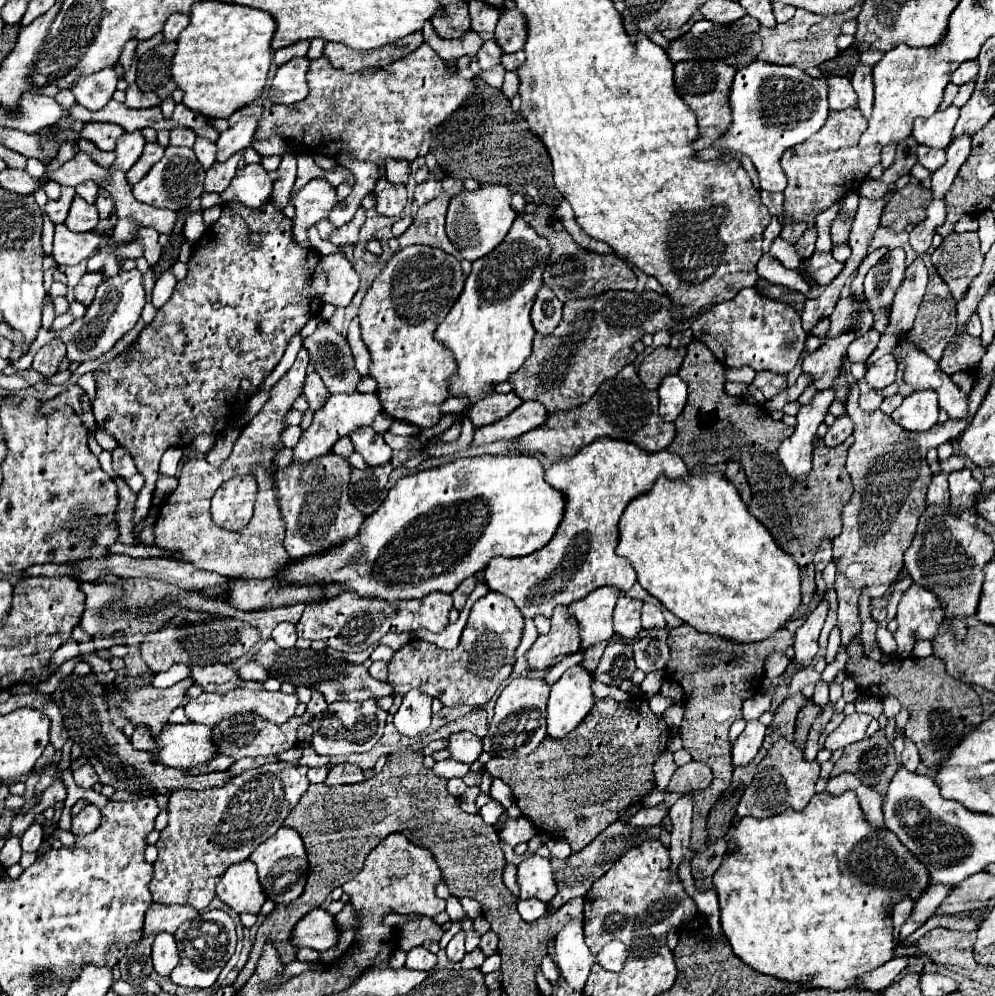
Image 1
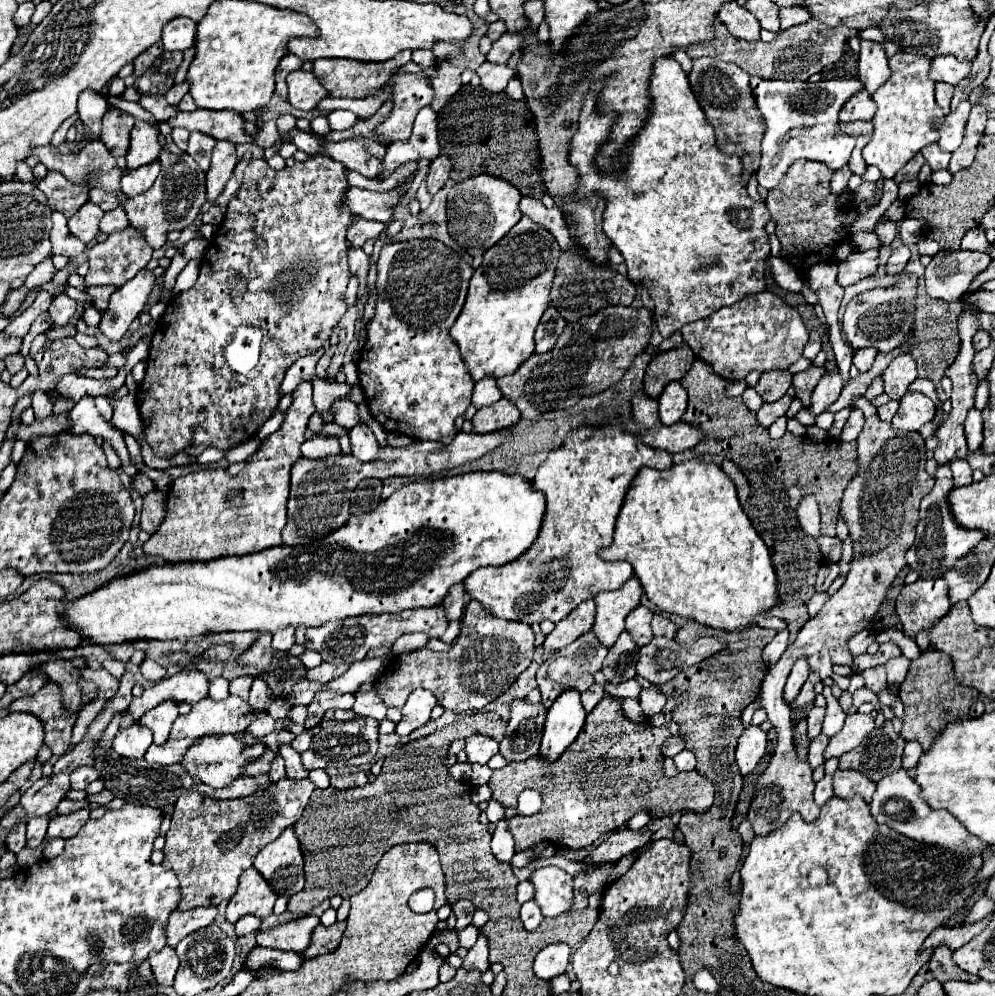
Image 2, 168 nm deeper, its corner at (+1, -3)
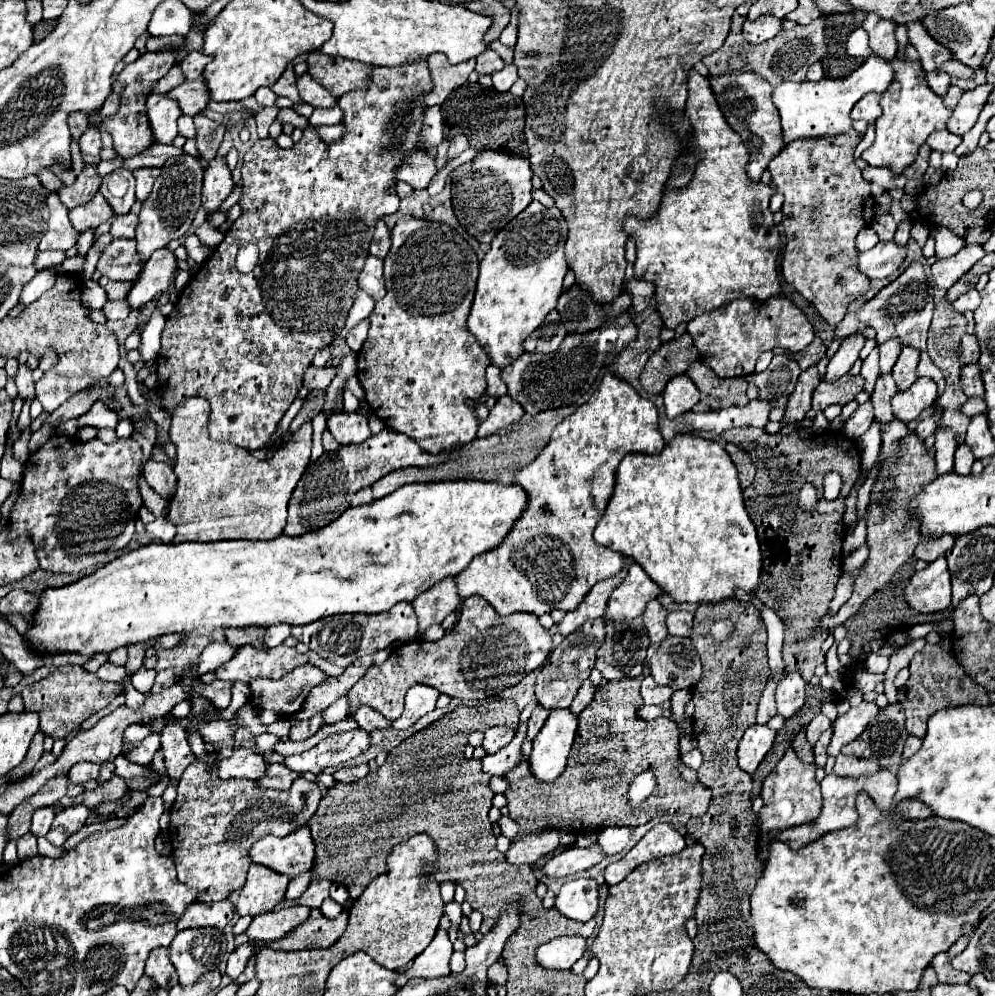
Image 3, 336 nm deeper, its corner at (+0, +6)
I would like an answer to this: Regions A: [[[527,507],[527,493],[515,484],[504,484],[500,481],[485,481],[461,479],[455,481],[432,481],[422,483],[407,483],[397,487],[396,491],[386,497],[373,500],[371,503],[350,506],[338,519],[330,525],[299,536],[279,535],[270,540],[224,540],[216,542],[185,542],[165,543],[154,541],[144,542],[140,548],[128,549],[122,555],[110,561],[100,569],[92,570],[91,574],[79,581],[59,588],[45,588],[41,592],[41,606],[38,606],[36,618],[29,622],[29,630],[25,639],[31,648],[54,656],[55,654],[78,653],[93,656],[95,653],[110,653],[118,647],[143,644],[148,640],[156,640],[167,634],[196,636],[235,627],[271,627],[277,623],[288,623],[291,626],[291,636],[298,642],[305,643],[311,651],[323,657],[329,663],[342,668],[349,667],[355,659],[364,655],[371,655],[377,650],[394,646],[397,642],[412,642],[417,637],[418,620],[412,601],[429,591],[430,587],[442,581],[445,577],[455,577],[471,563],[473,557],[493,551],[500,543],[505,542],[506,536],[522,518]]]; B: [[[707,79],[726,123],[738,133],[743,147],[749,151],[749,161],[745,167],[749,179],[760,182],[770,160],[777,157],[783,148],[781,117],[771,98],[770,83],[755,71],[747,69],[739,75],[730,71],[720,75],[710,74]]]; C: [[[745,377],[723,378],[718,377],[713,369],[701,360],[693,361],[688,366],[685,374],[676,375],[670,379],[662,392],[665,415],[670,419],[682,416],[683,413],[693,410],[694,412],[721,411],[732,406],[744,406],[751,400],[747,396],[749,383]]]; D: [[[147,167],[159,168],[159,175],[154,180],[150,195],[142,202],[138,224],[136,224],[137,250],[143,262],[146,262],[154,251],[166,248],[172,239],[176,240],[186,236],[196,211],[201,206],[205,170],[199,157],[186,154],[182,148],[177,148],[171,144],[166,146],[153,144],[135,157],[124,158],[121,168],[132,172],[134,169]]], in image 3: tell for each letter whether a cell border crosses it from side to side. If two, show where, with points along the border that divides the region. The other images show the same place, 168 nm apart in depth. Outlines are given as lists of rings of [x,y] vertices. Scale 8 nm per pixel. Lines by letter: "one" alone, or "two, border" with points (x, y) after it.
A: two, border (411, 602), (396, 602), (382, 612), (331, 614), (307, 624), (291, 626)
B: one
C: two, border (685, 373), (697, 389), (699, 395), (699, 399), (692, 407), (693, 409)
D: two, border (183, 153), (169, 156), (161, 164), (160, 168)

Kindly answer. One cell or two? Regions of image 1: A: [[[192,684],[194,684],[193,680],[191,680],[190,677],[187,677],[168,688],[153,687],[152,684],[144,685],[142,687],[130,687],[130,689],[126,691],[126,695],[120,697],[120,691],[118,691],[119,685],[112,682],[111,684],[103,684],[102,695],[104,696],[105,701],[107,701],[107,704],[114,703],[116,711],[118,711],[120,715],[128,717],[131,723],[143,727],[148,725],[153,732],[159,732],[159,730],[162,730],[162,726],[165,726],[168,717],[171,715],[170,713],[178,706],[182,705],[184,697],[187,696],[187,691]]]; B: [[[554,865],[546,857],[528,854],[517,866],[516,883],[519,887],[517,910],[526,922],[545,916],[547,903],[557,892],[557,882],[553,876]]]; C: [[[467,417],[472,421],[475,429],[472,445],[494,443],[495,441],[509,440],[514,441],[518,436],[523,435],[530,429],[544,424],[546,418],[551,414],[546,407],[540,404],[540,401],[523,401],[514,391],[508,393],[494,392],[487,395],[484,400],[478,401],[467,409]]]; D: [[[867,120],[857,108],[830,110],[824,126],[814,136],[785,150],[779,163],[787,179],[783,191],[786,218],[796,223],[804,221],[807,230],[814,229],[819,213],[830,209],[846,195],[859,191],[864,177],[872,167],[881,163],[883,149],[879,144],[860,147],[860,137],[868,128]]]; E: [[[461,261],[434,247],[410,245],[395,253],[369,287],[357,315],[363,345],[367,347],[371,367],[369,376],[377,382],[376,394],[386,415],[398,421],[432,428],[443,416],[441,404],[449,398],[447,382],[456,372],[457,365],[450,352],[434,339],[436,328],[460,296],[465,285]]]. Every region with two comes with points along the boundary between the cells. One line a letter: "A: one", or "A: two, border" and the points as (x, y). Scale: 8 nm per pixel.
A: one
B: two, border (518, 898), (534, 896), (546, 904)
C: two, border (523, 402), (502, 418), (476, 428)
D: one
E: one

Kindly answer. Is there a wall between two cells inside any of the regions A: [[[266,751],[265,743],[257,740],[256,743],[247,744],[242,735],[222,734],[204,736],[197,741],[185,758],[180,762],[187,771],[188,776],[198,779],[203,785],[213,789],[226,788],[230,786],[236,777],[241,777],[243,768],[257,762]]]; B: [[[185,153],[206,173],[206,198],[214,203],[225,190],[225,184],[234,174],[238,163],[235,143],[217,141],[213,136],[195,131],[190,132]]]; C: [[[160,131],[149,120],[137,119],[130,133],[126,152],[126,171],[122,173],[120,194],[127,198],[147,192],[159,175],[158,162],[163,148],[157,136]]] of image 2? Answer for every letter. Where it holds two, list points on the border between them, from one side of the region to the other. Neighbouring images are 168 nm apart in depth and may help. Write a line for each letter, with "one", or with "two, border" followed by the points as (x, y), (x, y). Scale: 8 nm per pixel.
A: one
B: two, border (217, 141), (212, 147), (211, 161), (206, 173)
C: two, border (157, 161), (144, 163), (135, 169), (126, 171)

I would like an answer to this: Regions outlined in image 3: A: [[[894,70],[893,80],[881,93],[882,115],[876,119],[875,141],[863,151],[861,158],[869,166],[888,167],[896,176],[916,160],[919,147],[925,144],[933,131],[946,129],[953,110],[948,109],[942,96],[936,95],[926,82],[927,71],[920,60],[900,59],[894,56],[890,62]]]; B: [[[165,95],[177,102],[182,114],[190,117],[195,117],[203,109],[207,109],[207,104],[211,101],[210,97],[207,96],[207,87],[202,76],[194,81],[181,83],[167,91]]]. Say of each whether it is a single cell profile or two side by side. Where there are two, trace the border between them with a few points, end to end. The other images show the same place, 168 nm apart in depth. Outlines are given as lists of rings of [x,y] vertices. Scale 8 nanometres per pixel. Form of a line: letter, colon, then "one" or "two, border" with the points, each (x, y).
A: one
B: one

